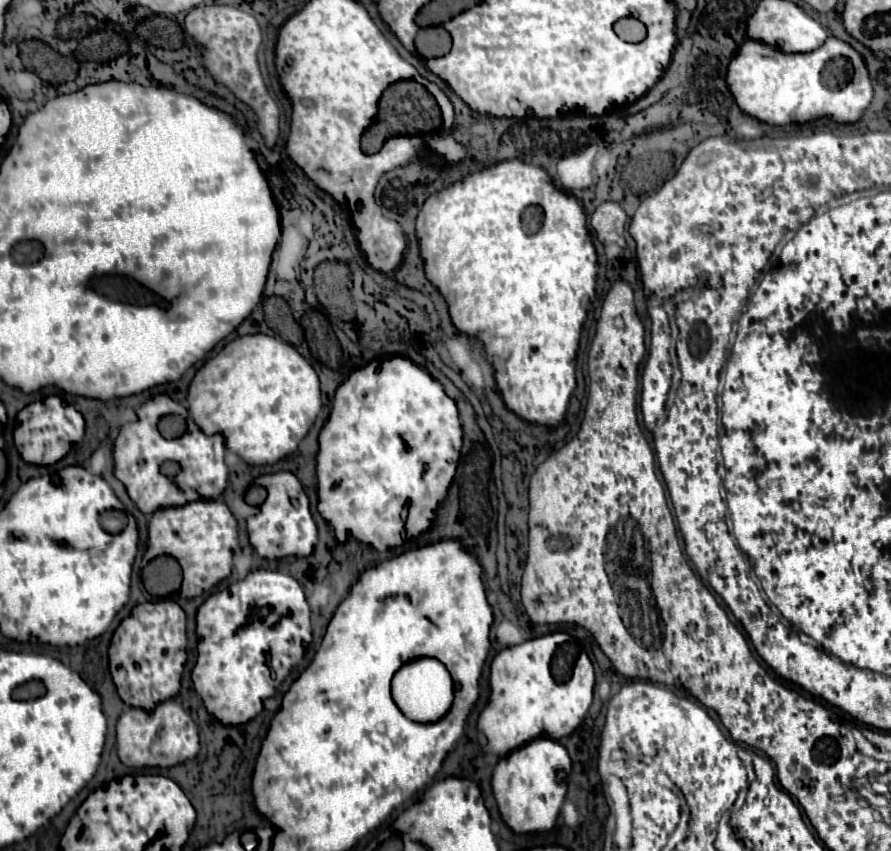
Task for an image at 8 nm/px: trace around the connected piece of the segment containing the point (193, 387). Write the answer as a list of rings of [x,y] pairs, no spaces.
[[[263,333],[237,337],[227,343],[221,353],[209,359],[195,373],[189,385],[187,403],[193,421],[199,425],[199,429],[203,429],[203,433],[221,433],[227,441],[227,449],[241,455],[251,465],[275,463],[293,453],[315,423],[323,405],[319,377],[311,363],[293,345]]]

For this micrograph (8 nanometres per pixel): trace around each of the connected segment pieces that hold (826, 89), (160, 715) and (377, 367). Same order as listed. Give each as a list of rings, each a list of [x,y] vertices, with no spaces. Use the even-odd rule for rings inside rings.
[[[833,35],[811,53],[783,53],[767,43],[747,39],[729,63],[727,85],[743,113],[769,125],[807,123],[817,117],[853,123],[863,115],[873,97],[861,53]]]
[[[173,701],[161,703],[151,713],[143,709],[129,709],[117,723],[117,753],[121,763],[127,767],[173,767],[197,757],[199,729],[191,715]]]
[[[387,355],[367,363],[361,369],[355,369],[339,385],[329,421],[319,433],[321,449],[316,465],[318,511],[321,511],[323,519],[335,531],[339,541],[353,535],[377,551],[401,545],[403,529],[411,529],[411,537],[417,537],[431,527],[435,517],[433,511],[453,481],[461,439],[463,429],[455,401],[445,393],[439,381],[435,381],[413,361],[399,355]],[[397,445],[401,445],[405,451],[397,451]],[[403,507],[409,513],[405,521],[401,519]]]

